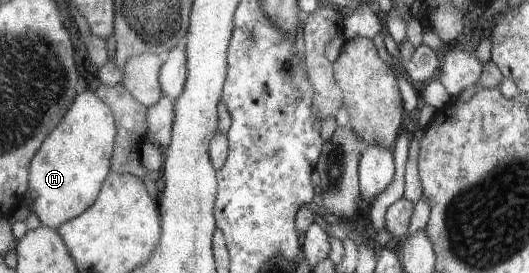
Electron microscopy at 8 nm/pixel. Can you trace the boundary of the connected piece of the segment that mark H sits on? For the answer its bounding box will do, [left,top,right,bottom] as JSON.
[27,90,117,230]

